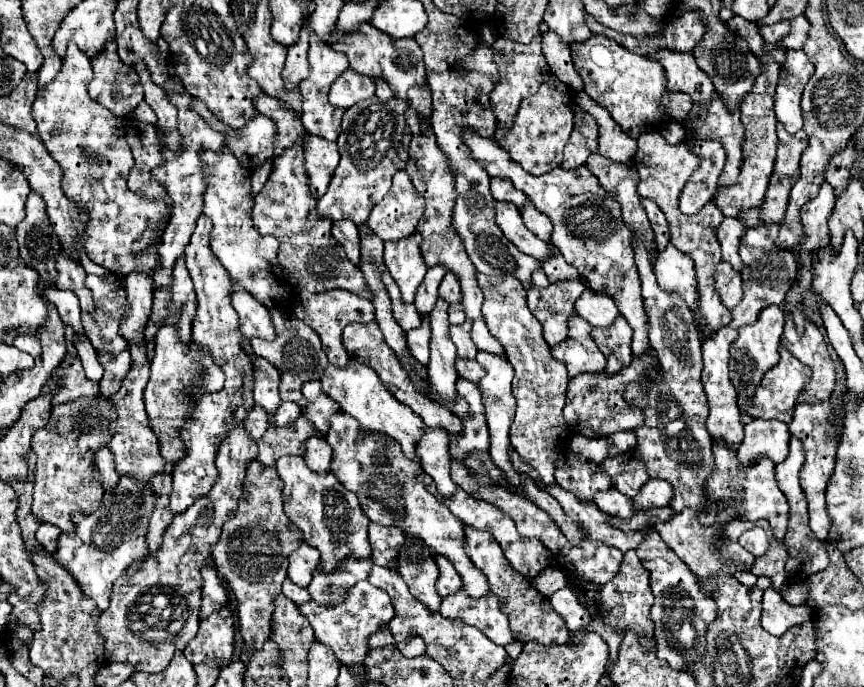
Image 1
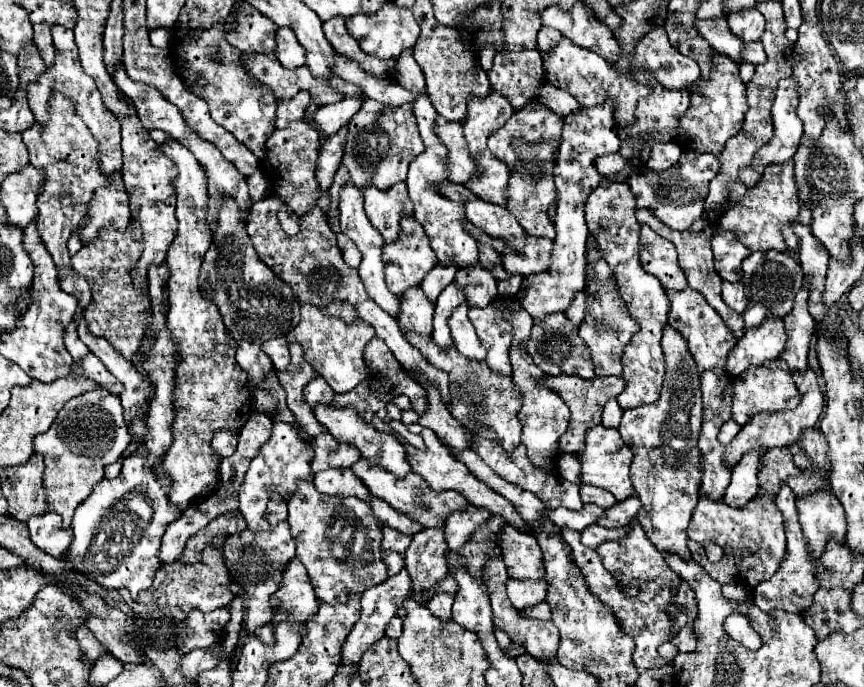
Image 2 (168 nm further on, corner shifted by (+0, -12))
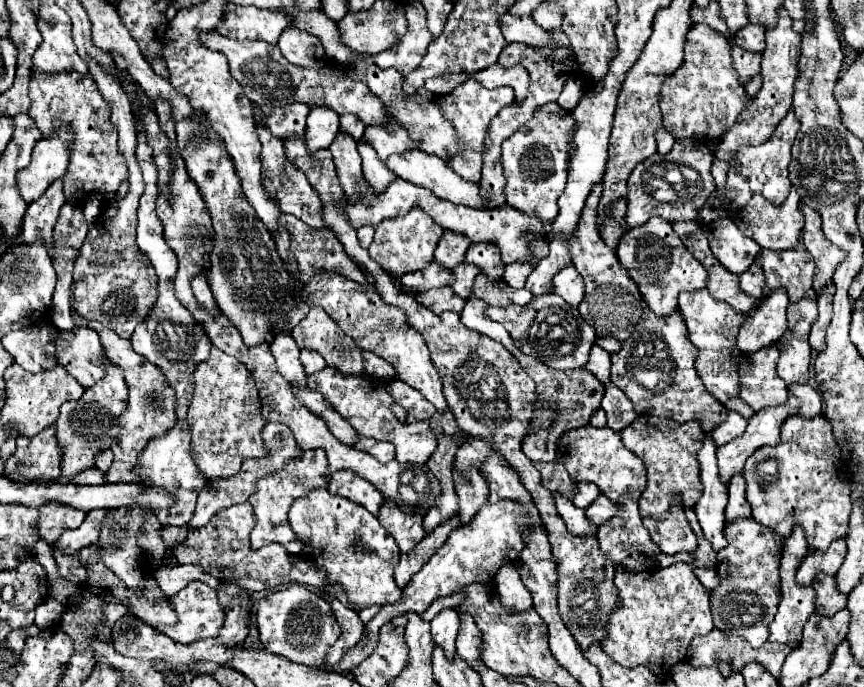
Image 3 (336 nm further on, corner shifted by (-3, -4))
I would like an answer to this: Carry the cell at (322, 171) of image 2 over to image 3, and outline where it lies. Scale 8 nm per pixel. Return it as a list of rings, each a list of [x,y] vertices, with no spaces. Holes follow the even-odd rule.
[[[344,114],[344,116],[340,118],[340,130],[342,130],[342,134],[352,136],[356,142],[362,138],[364,128],[366,128],[366,126],[364,126],[354,114]]]

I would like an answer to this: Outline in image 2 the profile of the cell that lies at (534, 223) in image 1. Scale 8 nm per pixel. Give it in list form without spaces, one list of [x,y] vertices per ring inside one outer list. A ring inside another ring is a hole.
[[[551,138],[547,142],[527,146],[525,142],[513,142],[511,148],[519,154],[517,164],[509,170],[509,184],[505,190],[505,208],[517,218],[517,222],[525,228],[525,232],[545,238],[555,238],[555,226],[549,218],[549,206],[555,202],[555,184],[553,184],[553,168],[559,150],[559,138]]]

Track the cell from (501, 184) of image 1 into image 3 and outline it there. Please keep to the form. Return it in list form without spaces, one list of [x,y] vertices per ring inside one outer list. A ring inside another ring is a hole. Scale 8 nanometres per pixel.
[[[468,78],[466,82],[462,82],[460,86],[456,86],[452,90],[452,94],[444,94],[438,96],[438,102],[446,114],[446,118],[454,124],[454,128],[460,134],[460,142],[462,142],[462,150],[460,154],[456,154],[454,158],[448,160],[448,166],[460,174],[464,180],[470,180],[474,184],[480,184],[482,178],[482,150],[484,150],[484,140],[488,134],[488,126],[490,120],[510,102],[514,100],[514,90],[510,86],[500,86],[500,88],[484,88],[478,80]]]

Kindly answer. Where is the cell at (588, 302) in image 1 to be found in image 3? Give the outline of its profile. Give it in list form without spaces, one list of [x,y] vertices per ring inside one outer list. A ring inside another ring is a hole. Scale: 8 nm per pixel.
[[[572,264],[562,268],[554,276],[554,294],[562,296],[574,308],[582,302],[582,298],[584,298],[584,282],[582,282],[582,276],[576,272],[576,268]]]

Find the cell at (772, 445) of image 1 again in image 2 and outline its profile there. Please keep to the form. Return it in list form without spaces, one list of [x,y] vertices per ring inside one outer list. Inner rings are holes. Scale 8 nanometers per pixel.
[[[759,450],[759,454],[745,454],[731,470],[731,482],[727,486],[723,502],[733,508],[743,508],[759,490],[759,462],[765,450]]]

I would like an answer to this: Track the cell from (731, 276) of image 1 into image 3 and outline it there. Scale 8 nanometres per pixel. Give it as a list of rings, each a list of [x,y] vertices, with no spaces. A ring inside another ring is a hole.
[[[752,264],[740,274],[740,288],[750,298],[762,298],[762,268],[758,264]]]

